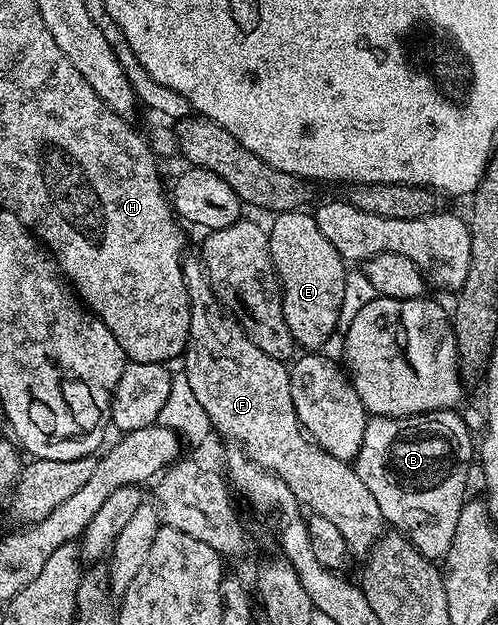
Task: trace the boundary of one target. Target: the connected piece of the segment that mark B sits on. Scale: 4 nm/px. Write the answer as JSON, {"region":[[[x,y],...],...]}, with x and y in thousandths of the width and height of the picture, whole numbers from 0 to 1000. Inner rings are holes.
{"region":[[[920,656],[902,658],[855,658],[851,664],[815,664],[803,670],[791,670],[779,664],[757,664],[739,669],[733,680],[733,699],[725,706],[725,718],[717,725],[717,731],[709,736],[709,746],[715,757],[725,763],[725,770],[733,770],[741,789],[749,789],[749,795],[757,795],[757,810],[763,811],[771,832],[779,838],[785,837],[799,854],[815,858],[819,864],[833,874],[837,880],[855,893],[867,898],[882,898],[896,890],[902,872],[910,866],[910,853],[918,853],[918,827],[926,827],[926,814],[934,800],[940,797],[938,765],[946,760],[946,733],[956,733],[958,722],[946,717],[946,690],[938,685],[934,672],[922,666]]]}

